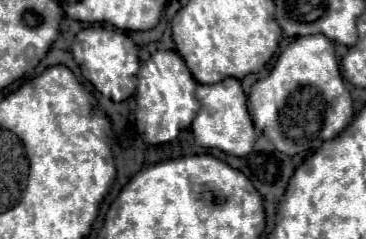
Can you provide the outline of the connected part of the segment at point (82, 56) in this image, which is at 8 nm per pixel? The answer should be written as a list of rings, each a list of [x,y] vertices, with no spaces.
[[[90,26],[76,34],[72,44],[72,56],[76,64],[82,70],[82,76],[94,84],[94,88],[104,94],[106,98],[112,98],[114,102],[122,102],[130,98],[136,90],[136,76],[140,68],[138,60],[138,46],[118,30],[110,30],[104,26]]]

